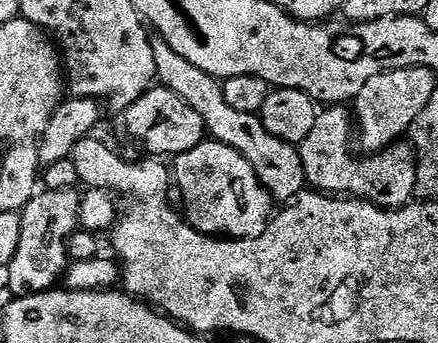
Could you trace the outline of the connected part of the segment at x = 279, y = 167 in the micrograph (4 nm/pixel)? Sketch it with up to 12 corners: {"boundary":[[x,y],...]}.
{"boundary":[[156,42],[156,80],[198,113],[211,139],[254,166],[273,201],[305,191],[297,145],[223,83]]}

